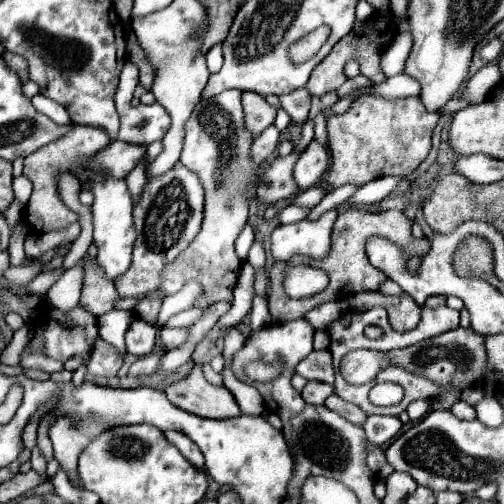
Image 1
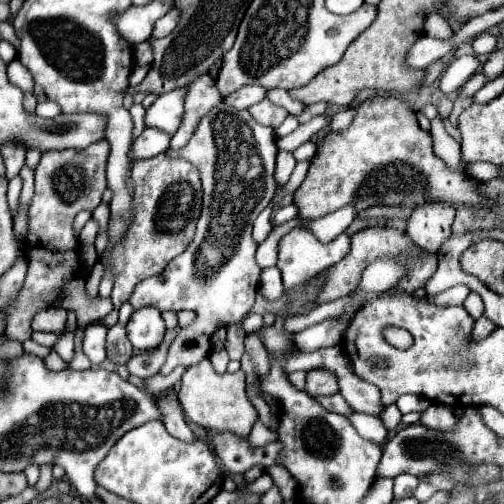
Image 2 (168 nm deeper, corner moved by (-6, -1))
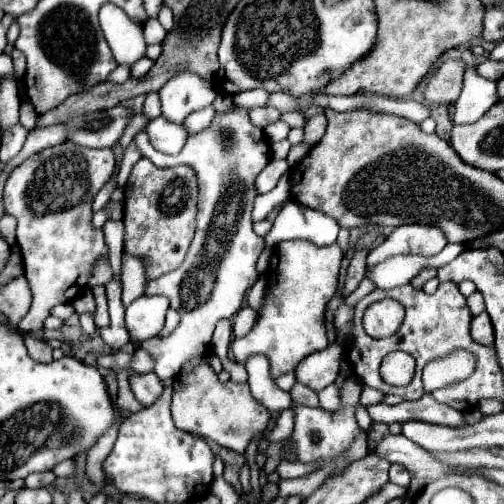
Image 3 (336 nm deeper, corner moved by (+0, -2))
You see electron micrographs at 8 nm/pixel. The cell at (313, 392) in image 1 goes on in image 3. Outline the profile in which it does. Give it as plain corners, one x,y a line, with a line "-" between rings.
338,342
330,344
326,350
310,354
296,366
296,372
294,372
296,380
312,388
314,392
324,390
326,386
334,384
340,372
342,356
344,356
344,348

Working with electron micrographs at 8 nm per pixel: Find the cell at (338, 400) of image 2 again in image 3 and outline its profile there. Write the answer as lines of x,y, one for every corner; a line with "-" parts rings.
296,382
296,386
290,390
290,396
292,396
294,402
304,404
304,406
312,406
312,408
318,408
318,406
320,406
320,402
318,402
318,394
316,394
314,390
306,388
306,386
300,384
300,382

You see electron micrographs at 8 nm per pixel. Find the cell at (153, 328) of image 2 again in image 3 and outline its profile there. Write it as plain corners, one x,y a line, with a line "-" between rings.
140,296
126,308
126,328
130,340
142,344
160,334
164,328
164,314
168,300
164,296

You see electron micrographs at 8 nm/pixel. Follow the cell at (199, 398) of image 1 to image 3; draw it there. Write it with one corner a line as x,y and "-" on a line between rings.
206,362
192,366
188,374
178,376
178,380
174,382
170,410
176,428
202,436
240,454
244,454
252,436
258,430
264,430
270,422
270,412
252,398
248,384
234,384
230,380
222,384

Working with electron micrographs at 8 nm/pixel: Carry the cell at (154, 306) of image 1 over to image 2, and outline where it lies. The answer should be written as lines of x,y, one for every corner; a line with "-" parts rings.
226,103
214,107
202,119
186,147
166,151
170,159
186,159
200,171
204,203
196,225
196,237
186,253
170,261
160,275
140,281
130,297
134,309
154,305
162,312
192,309
196,313
196,319
181,328
171,343
166,363
160,371
162,375
172,373
178,365
190,367
206,359
210,355
212,335
220,327
238,323
250,313
262,271
254,259
258,243
252,238
252,223
278,189
274,181
276,153
274,129
256,123
246,109
238,111

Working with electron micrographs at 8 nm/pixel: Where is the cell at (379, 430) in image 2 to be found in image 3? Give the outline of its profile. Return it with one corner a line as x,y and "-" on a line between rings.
328,386
324,390
318,392
318,398
320,398
320,406
332,414
338,414
340,412
340,396
338,396
338,390
336,386

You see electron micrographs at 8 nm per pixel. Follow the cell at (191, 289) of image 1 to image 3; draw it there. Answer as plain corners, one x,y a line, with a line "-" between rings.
138,348
132,360
132,370
144,374
144,372
152,372
152,366
154,366
154,358
144,348

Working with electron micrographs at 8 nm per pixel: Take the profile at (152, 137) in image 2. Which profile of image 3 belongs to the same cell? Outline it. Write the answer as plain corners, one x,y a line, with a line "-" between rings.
162,116
148,122
146,134
150,138
150,144
164,154
178,154
178,150
184,146
188,138
188,132
182,124
172,124

